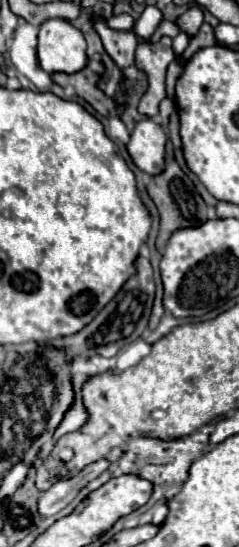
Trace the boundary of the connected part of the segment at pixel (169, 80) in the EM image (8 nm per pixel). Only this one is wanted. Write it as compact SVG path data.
M174 61L170 67L168 67L168 77L166 77L166 91L168 91L168 97L174 101L174 81L178 79L178 75L182 73L182 67Z

